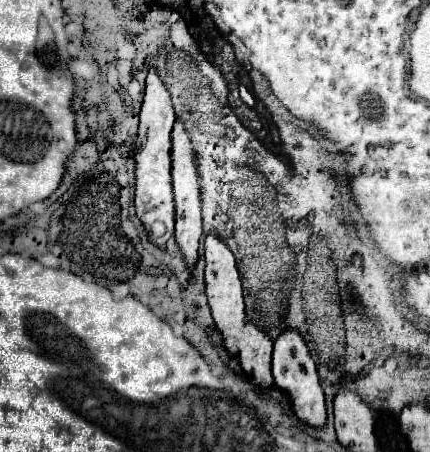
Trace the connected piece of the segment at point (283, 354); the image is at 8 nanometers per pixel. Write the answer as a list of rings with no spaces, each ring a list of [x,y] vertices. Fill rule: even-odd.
[[[286,331],[274,341],[274,353],[272,353],[272,373],[274,373],[274,385],[288,393],[292,409],[300,421],[304,421],[310,427],[322,429],[326,425],[326,405],[324,405],[324,391],[318,381],[316,363],[310,357],[310,351],[304,343],[304,339],[296,331]]]

